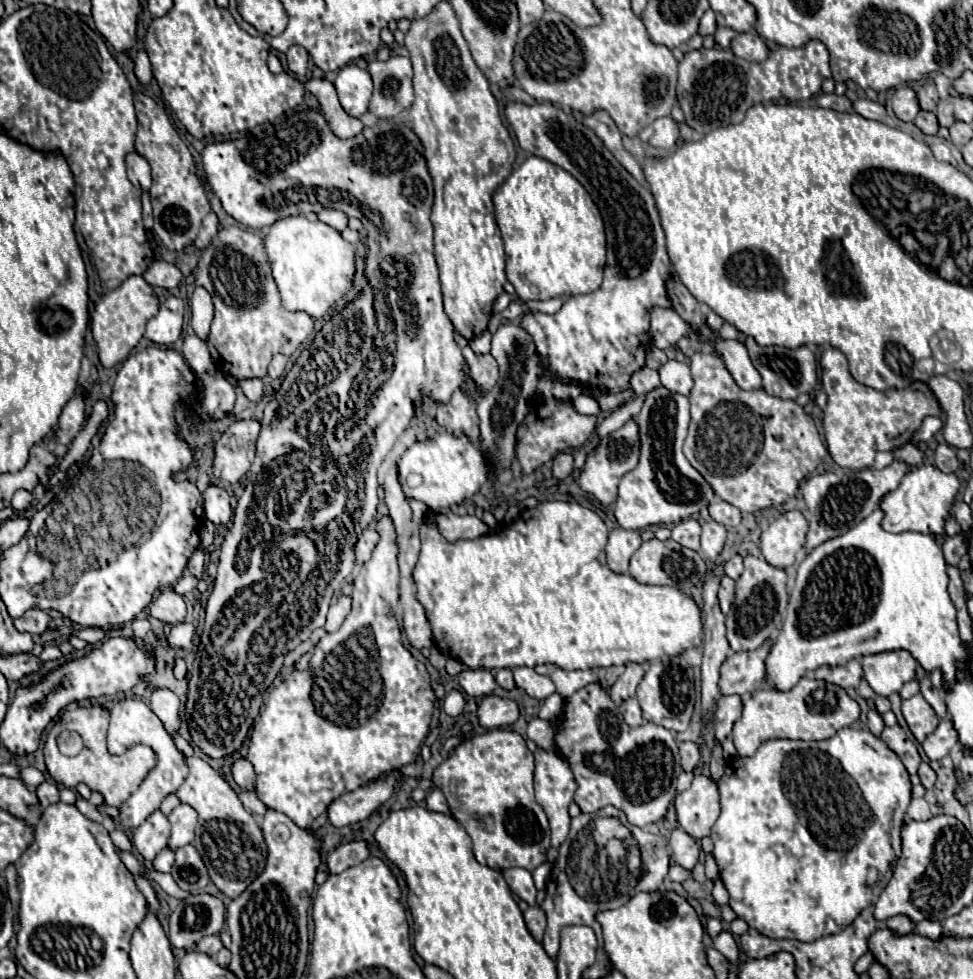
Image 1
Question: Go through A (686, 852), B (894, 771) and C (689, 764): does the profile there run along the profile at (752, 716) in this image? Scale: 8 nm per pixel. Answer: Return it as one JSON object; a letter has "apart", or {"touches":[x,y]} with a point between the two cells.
{"A":"apart","B":{"touches":[796,739]},"C":"apart"}

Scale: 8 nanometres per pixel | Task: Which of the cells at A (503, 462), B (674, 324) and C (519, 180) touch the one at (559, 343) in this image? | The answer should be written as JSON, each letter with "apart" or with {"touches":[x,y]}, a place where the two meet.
{"A":{"touches":[535,344]},"B":{"touches":[649,320]},"C":{"touches":[595,205]}}

